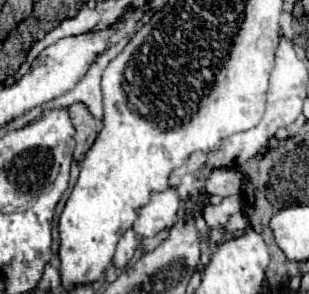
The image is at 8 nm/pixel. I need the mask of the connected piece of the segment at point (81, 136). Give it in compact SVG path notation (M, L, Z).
M75 102L69 106L69 114L73 116L73 126L77 130L75 134L75 160L81 162L85 158L85 152L93 146L93 140L97 138L97 120L91 116L85 104Z

